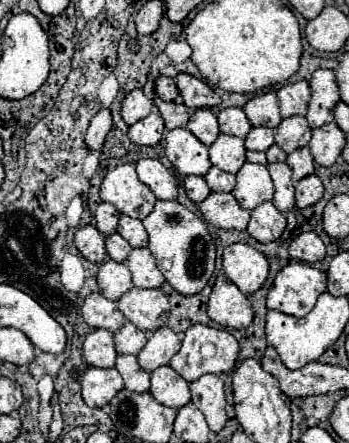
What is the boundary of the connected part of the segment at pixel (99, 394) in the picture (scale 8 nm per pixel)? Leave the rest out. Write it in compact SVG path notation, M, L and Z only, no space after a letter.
M88 367L82 381L82 399L88 407L104 407L120 389L124 389L122 375L116 369Z

